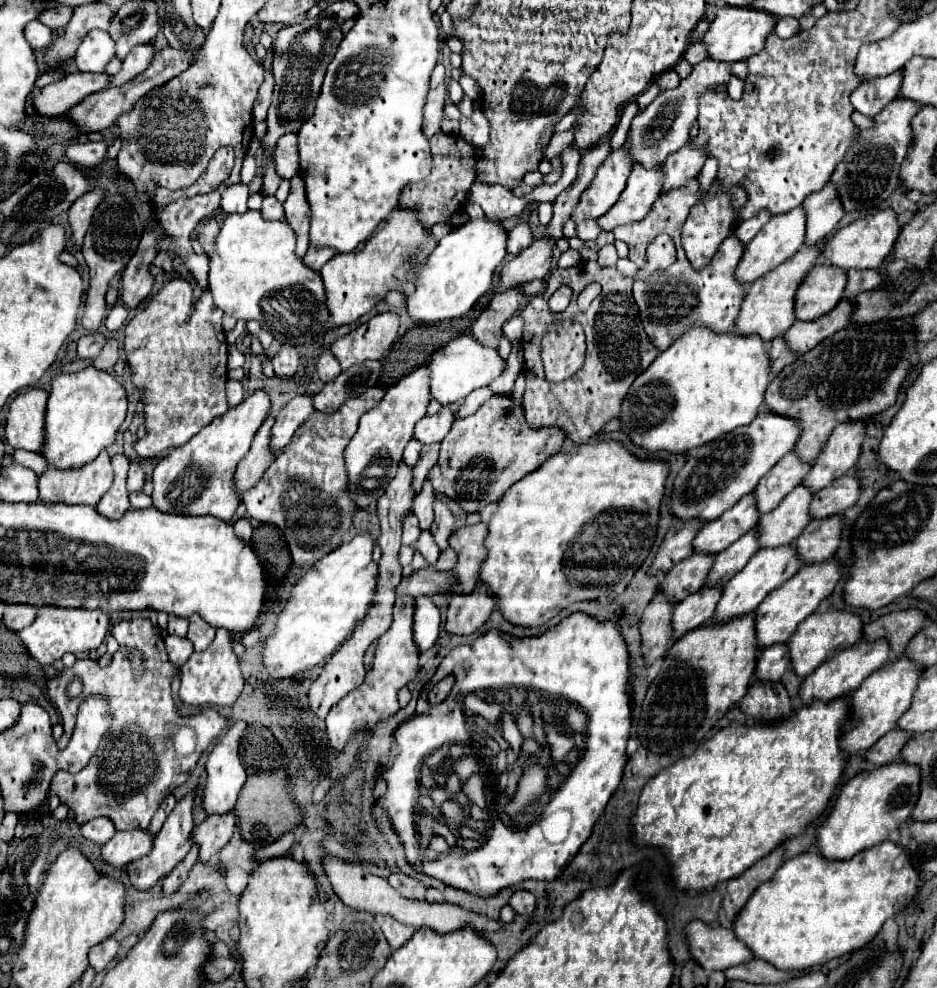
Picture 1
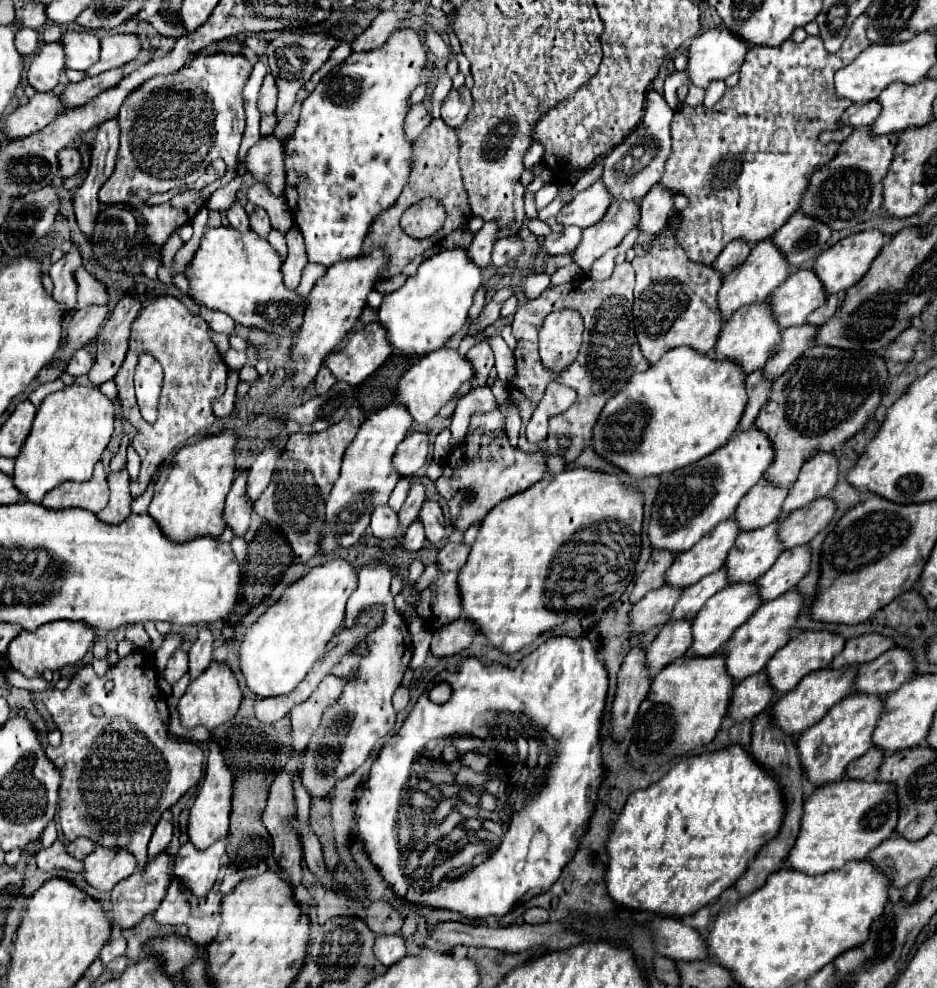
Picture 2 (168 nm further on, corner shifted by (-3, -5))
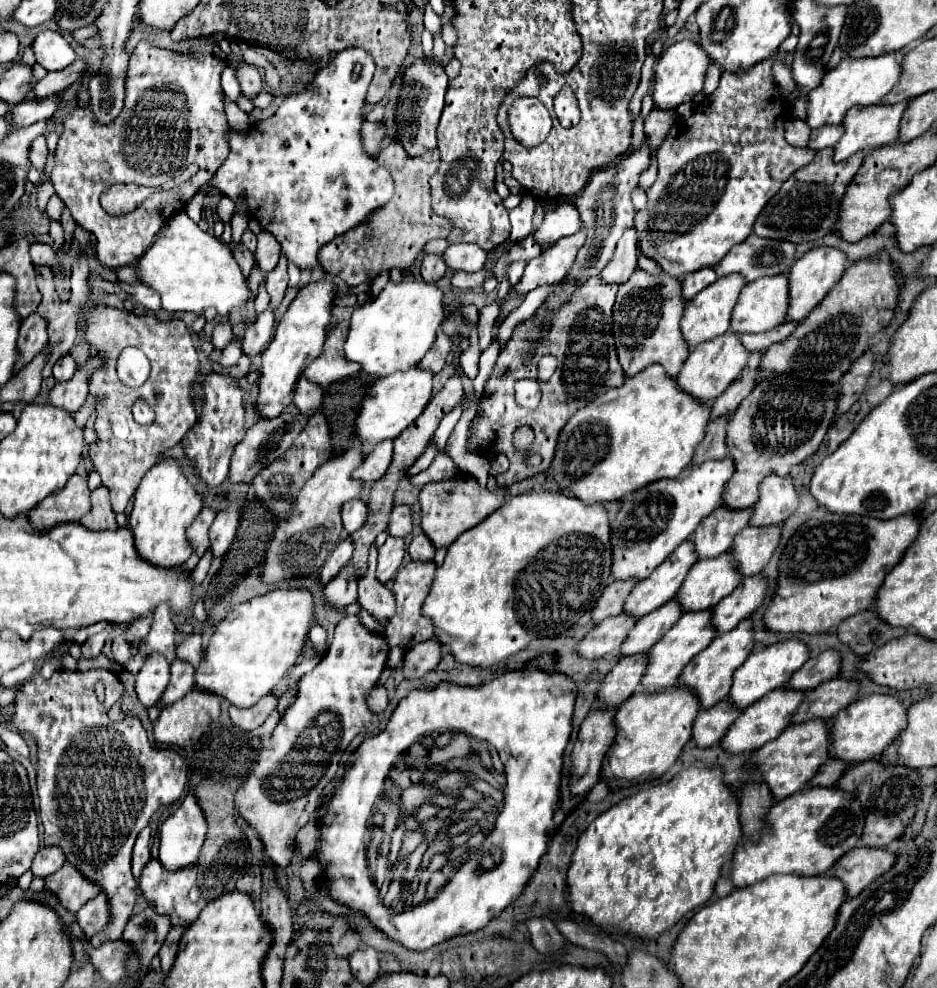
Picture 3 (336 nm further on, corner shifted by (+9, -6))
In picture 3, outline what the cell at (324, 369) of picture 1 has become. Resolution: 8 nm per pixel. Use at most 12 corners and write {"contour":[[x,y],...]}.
{"contour":[[304,375],[296,383],[294,401],[300,413],[314,413],[322,389]]}

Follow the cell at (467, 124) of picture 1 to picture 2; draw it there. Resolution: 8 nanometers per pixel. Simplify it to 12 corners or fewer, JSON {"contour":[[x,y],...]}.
{"contour":[[450,90],[442,120],[462,126],[472,110],[470,90]]}

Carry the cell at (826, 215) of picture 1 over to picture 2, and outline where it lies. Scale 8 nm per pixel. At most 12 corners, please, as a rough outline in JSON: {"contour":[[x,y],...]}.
{"contour":[[794,214],[774,234],[790,266],[824,250],[832,230]]}

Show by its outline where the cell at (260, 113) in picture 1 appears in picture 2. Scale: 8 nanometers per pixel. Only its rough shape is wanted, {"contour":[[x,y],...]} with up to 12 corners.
{"contour":[[267,74],[258,94],[260,114],[272,114],[277,103],[276,81]]}

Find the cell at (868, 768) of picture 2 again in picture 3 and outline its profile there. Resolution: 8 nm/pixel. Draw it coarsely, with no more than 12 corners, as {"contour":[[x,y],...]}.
{"contour":[[830,759],[808,787],[834,787],[846,763]]}

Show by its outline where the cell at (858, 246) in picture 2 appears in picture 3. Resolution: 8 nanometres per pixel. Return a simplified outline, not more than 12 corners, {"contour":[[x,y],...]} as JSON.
{"contour":[[818,247],[788,273],[784,321],[802,321],[838,283],[846,255]]}

